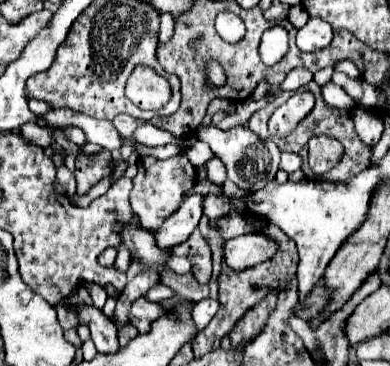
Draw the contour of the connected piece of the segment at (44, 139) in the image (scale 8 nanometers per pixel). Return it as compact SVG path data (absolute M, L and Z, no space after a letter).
M26 122L26 124L20 128L20 134L24 136L24 140L28 140L28 142L32 142L32 144L38 144L38 146L42 146L42 148L48 148L48 146L52 146L52 144L56 142L56 138L54 138L54 134L52 134L50 130L40 128L40 126L34 124L34 122Z

